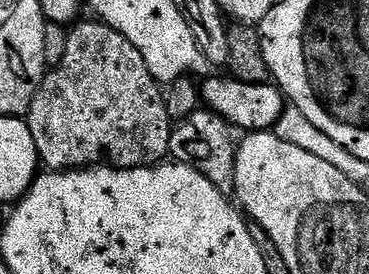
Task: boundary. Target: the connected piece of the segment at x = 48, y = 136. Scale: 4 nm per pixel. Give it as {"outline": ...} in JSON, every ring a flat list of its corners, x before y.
{"outline":[[83,20,81,23,75,24,73,28,69,30,65,57,47,72,45,81,43,81,41,87,38,88,38,94,34,97,34,101,30,105,28,124,32,131,32,139,36,143,39,162,50,171,77,171,79,169,89,169,91,167,144,169,165,162,170,152,172,122,168,115,166,94,163,86,159,85,158,80,152,75,152,71,148,71,148,63,144,63,144,55,140,55,138,48,132,43,128,43,128,39,124,35,120,35,120,31,116,31,111,25,105,24,101,20,89,20,90,21,86,22]]}

